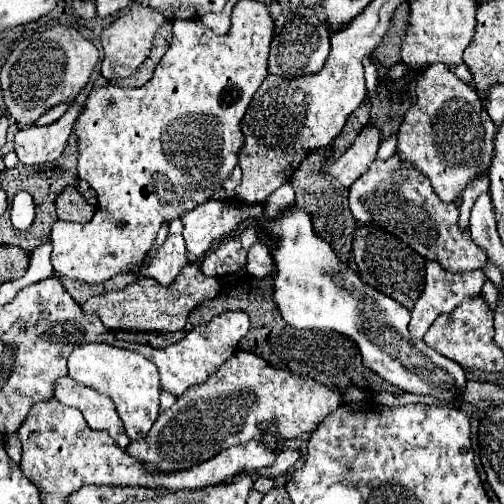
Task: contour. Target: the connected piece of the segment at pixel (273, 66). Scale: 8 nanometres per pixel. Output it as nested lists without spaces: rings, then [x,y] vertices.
[[[295,16],[285,22],[285,26],[273,36],[271,52],[269,52],[269,74],[277,74],[283,78],[297,78],[305,74],[313,74],[323,68],[329,54],[329,30],[323,20],[317,16]]]

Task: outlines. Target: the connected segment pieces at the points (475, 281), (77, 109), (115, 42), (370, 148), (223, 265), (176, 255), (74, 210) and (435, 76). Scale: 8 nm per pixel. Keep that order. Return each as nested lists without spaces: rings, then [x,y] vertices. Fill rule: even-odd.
[[[429,260],[427,264],[427,284],[423,290],[423,296],[415,302],[413,310],[411,310],[411,324],[409,324],[409,332],[413,338],[423,338],[425,332],[429,330],[429,326],[437,320],[437,316],[453,312],[465,298],[473,298],[481,292],[481,286],[485,284],[485,274],[483,270],[473,270],[473,272],[449,272],[445,268],[441,268],[441,264],[437,264],[435,260]]]
[[[71,104],[69,110],[49,126],[33,124],[31,128],[21,128],[15,134],[17,158],[27,166],[49,164],[57,160],[67,146],[67,138],[73,132],[73,124],[79,114],[81,114],[81,106]]]
[[[133,4],[127,14],[119,16],[113,24],[103,28],[103,32],[101,32],[101,46],[103,46],[101,74],[109,80],[115,76],[129,78],[139,68],[139,64],[143,64],[145,58],[149,56],[153,36],[157,34],[157,30],[161,28],[163,22],[165,22],[165,16],[161,16],[157,10],[153,10],[149,6]]]
[[[365,126],[355,138],[355,142],[347,148],[347,152],[337,162],[329,164],[327,172],[339,178],[339,182],[345,188],[349,188],[369,168],[369,164],[377,156],[379,144],[381,144],[381,130],[375,126]]]
[[[245,228],[237,238],[221,242],[209,256],[201,262],[201,270],[207,276],[221,278],[225,274],[239,272],[247,262],[247,250],[257,242],[257,232],[253,228]]]
[[[171,234],[157,250],[157,254],[151,260],[143,260],[133,274],[137,276],[149,276],[155,278],[159,284],[169,286],[181,272],[181,268],[187,264],[183,236]]]
[[[65,188],[65,192],[57,196],[55,206],[57,206],[59,220],[67,220],[67,222],[83,224],[83,222],[89,222],[95,214],[95,208],[81,196],[77,188]]]
[[[431,64],[417,80],[417,102],[407,110],[399,128],[397,154],[413,162],[433,184],[443,202],[455,202],[467,184],[489,170],[495,124],[489,120],[477,92],[461,82],[445,64]]]

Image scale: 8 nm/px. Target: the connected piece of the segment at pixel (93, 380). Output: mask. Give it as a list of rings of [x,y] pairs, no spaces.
[[[83,344],[75,348],[69,356],[69,376],[77,382],[107,394],[125,424],[125,432],[131,440],[145,438],[149,428],[159,416],[159,376],[157,368],[141,354],[133,350],[123,350],[109,344]]]

